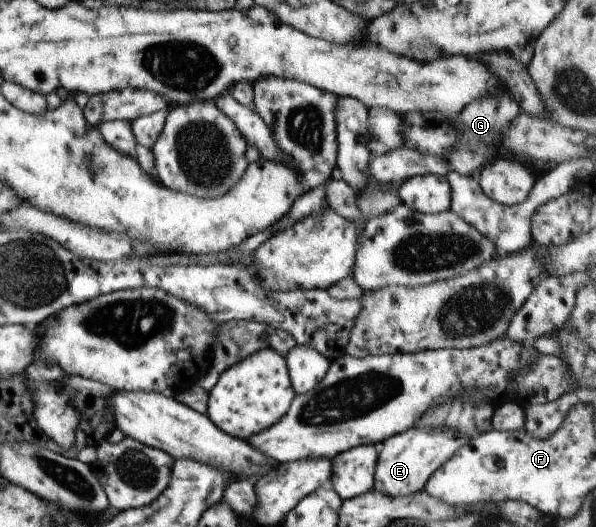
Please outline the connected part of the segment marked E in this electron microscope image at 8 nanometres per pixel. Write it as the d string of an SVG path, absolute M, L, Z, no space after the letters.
M421 424L383 441L379 446L378 465L374 476L374 491L388 497L408 497L425 489L426 482L440 465L466 447L470 437L462 431L440 427L432 429Z

